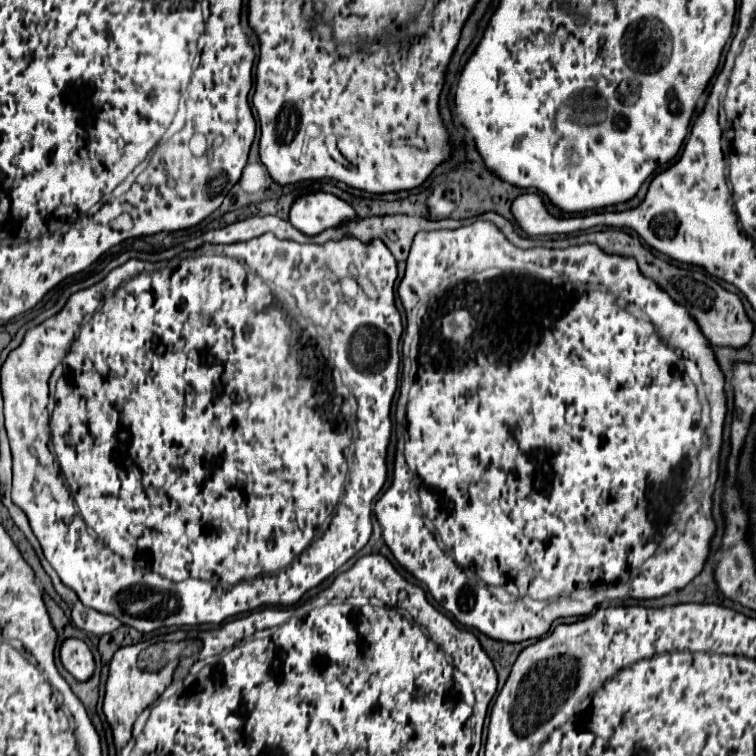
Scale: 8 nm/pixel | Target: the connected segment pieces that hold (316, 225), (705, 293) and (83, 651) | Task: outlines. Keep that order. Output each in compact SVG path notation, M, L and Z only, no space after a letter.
M326 192L300 196L290 210L292 226L308 236L316 236L328 228L338 228L350 220L358 220L354 208L338 196Z
M488 212L488 220L494 222L504 234L506 238L514 244L514 246L520 246L520 248L534 248L534 246L544 246L544 248L566 248L566 246L572 246L572 244L586 244L586 242L594 242L598 244L604 252L610 252L610 254L620 254L620 256L632 256L636 258L640 270L644 272L644 276L656 280L664 290L670 292L672 300L676 300L678 304L684 304L692 316L698 320L700 324L700 330L708 336L708 340L716 346L730 346L730 348L744 348L750 344L750 338L754 334L754 322L748 318L744 306L742 306L742 300L724 290L716 280L712 280L708 274L704 272L696 272L696 270L686 270L684 266L674 266L672 262L666 262L662 258L656 258L650 248L646 248L638 236L632 236L628 232L622 232L622 230L604 230L604 232L584 232L580 236L570 236L570 238L548 238L548 240L542 240L542 238L530 238L530 236L520 236L512 222L506 220L504 216L496 214L496 212Z
M68 638L62 644L60 650L60 658L64 668L78 680L78 682L86 682L92 678L96 664L94 664L94 656L90 652L90 648L78 640L78 638Z

